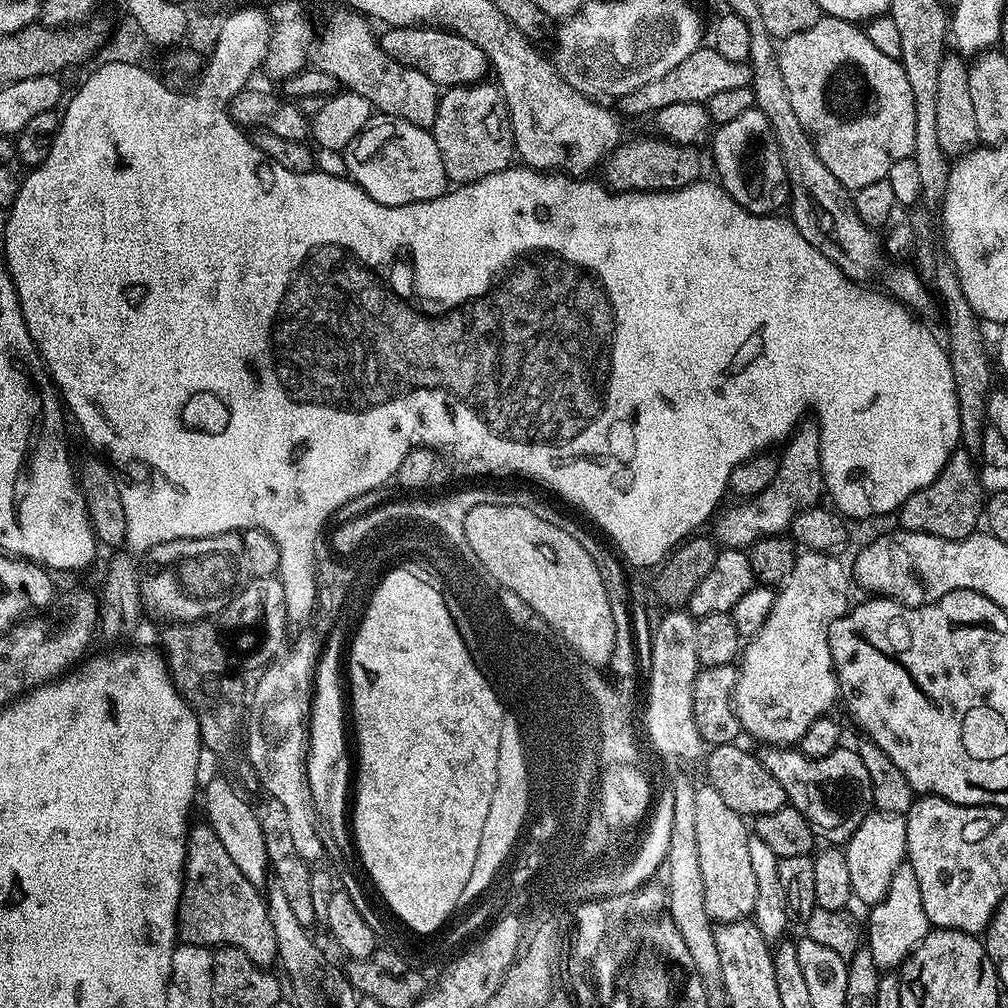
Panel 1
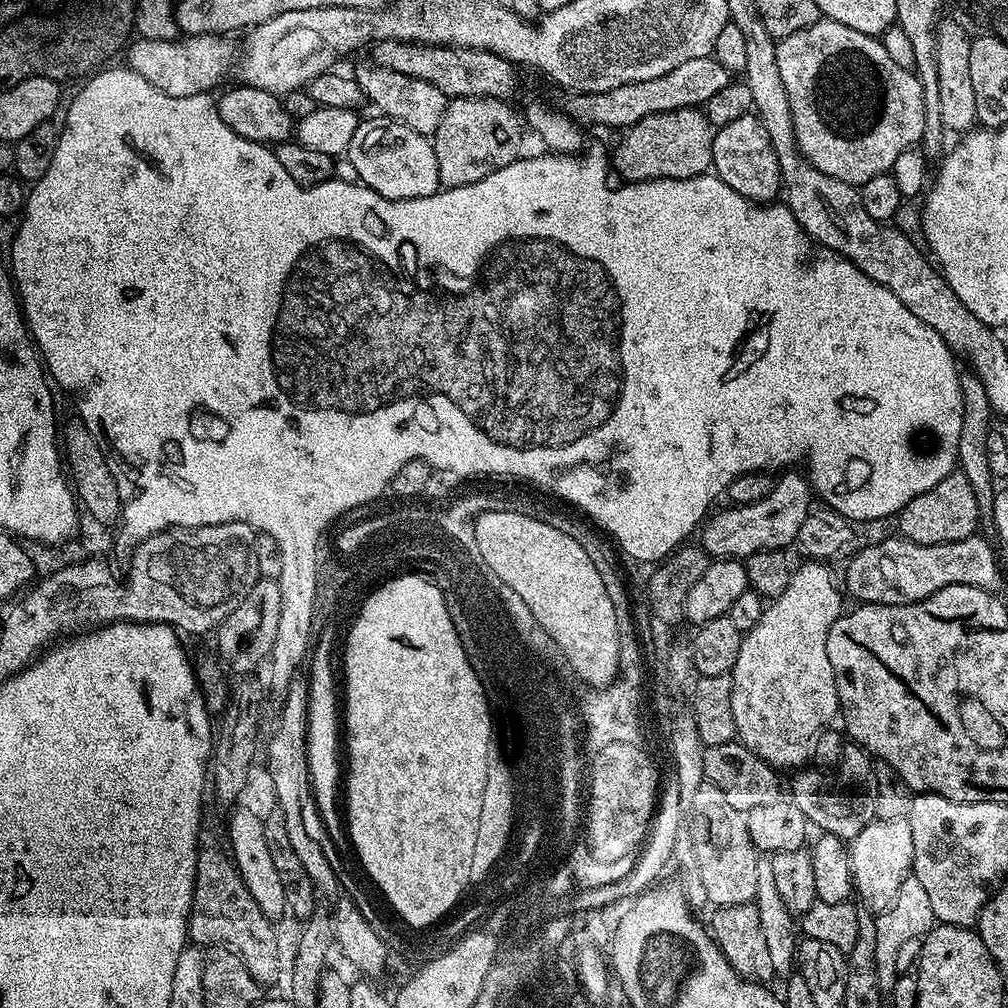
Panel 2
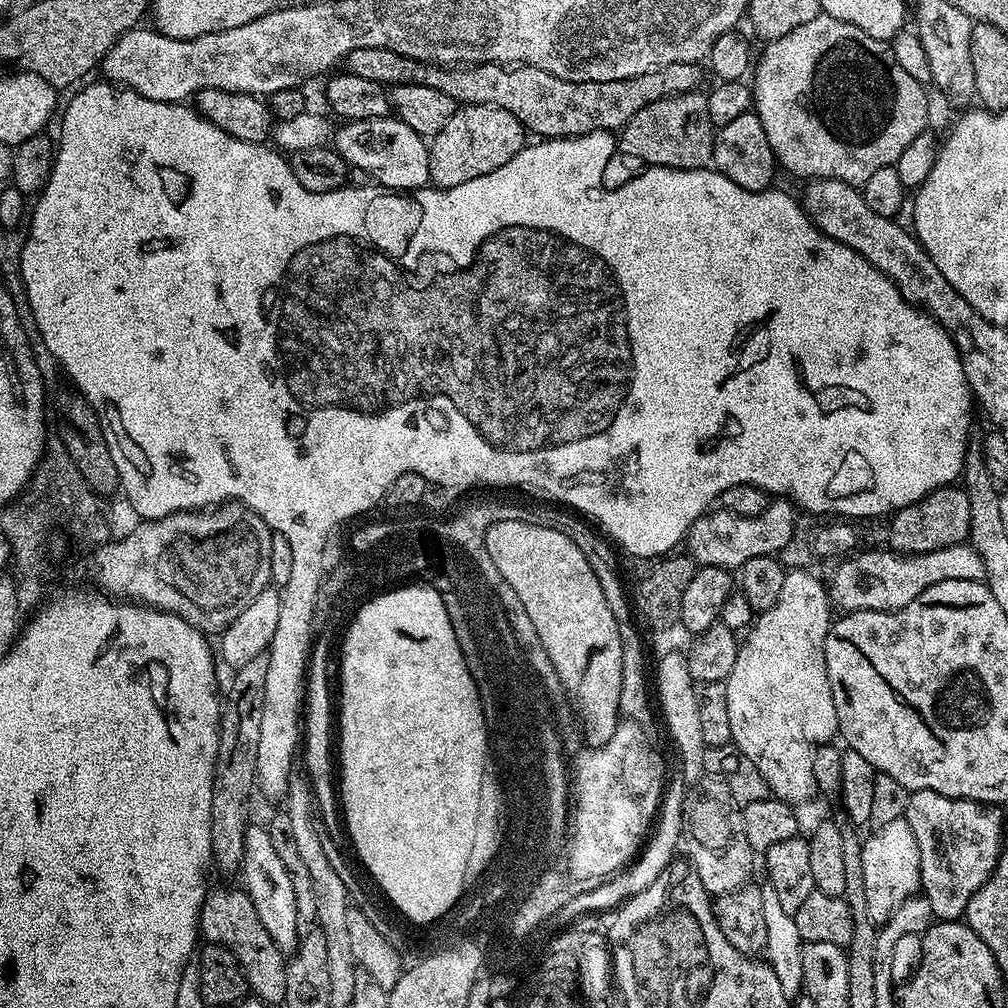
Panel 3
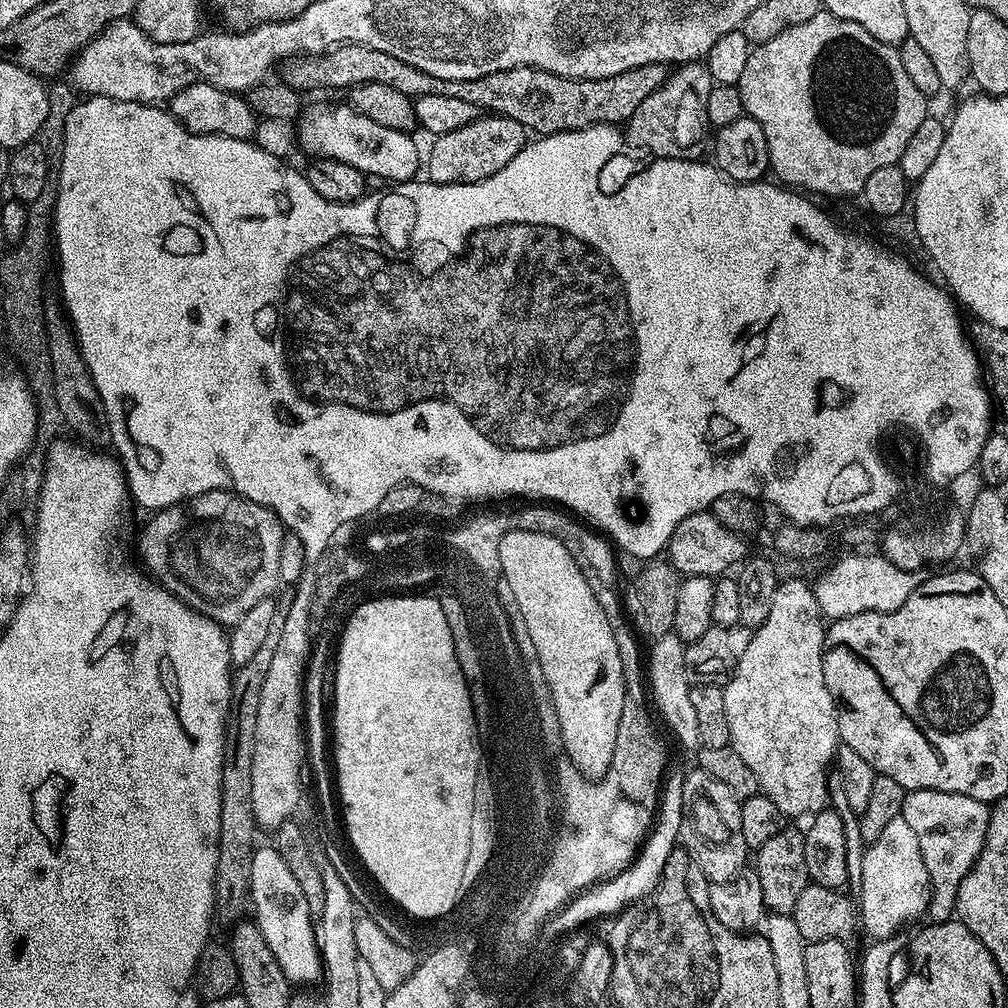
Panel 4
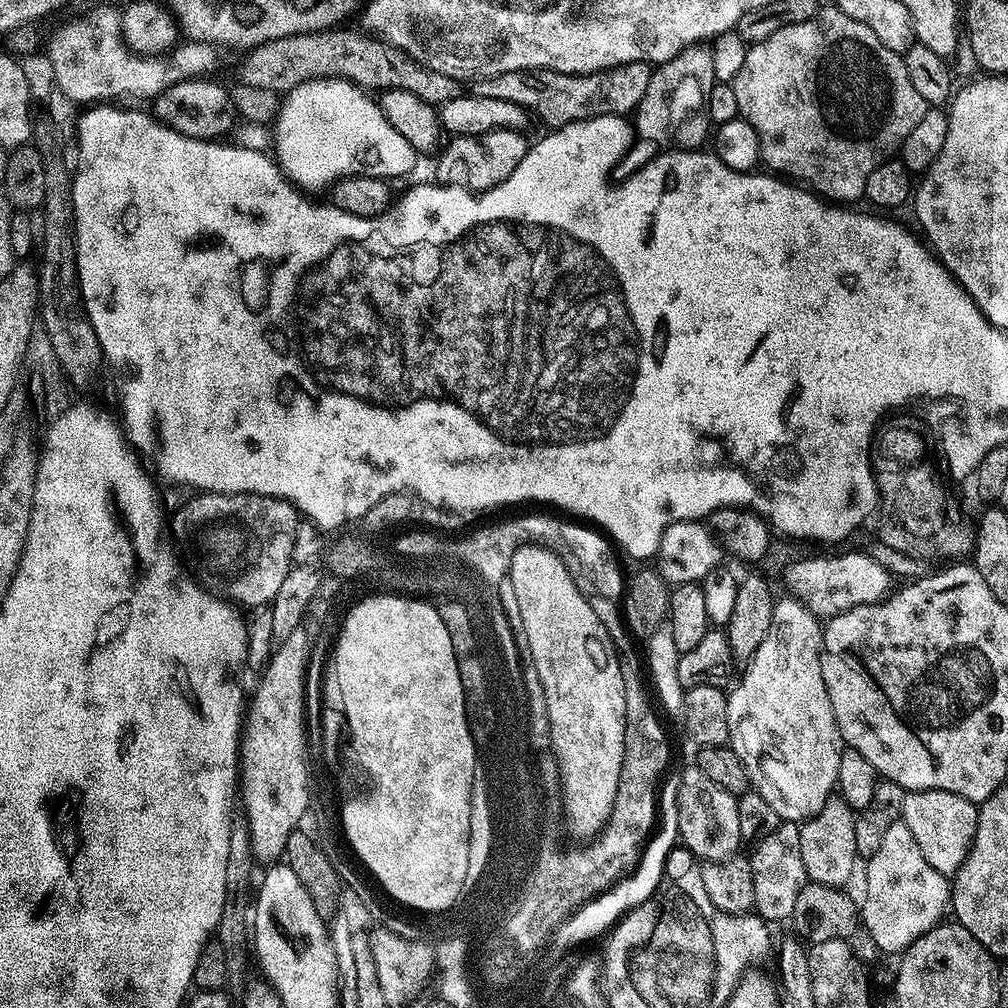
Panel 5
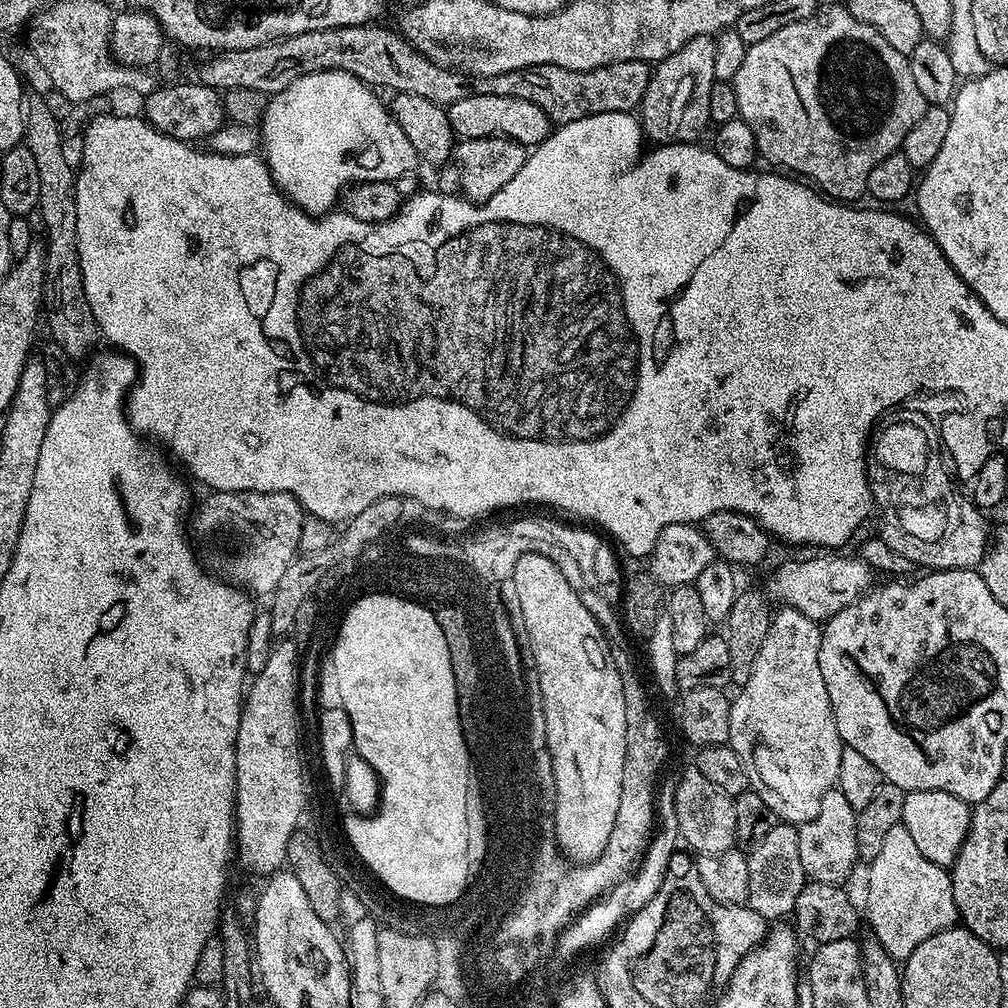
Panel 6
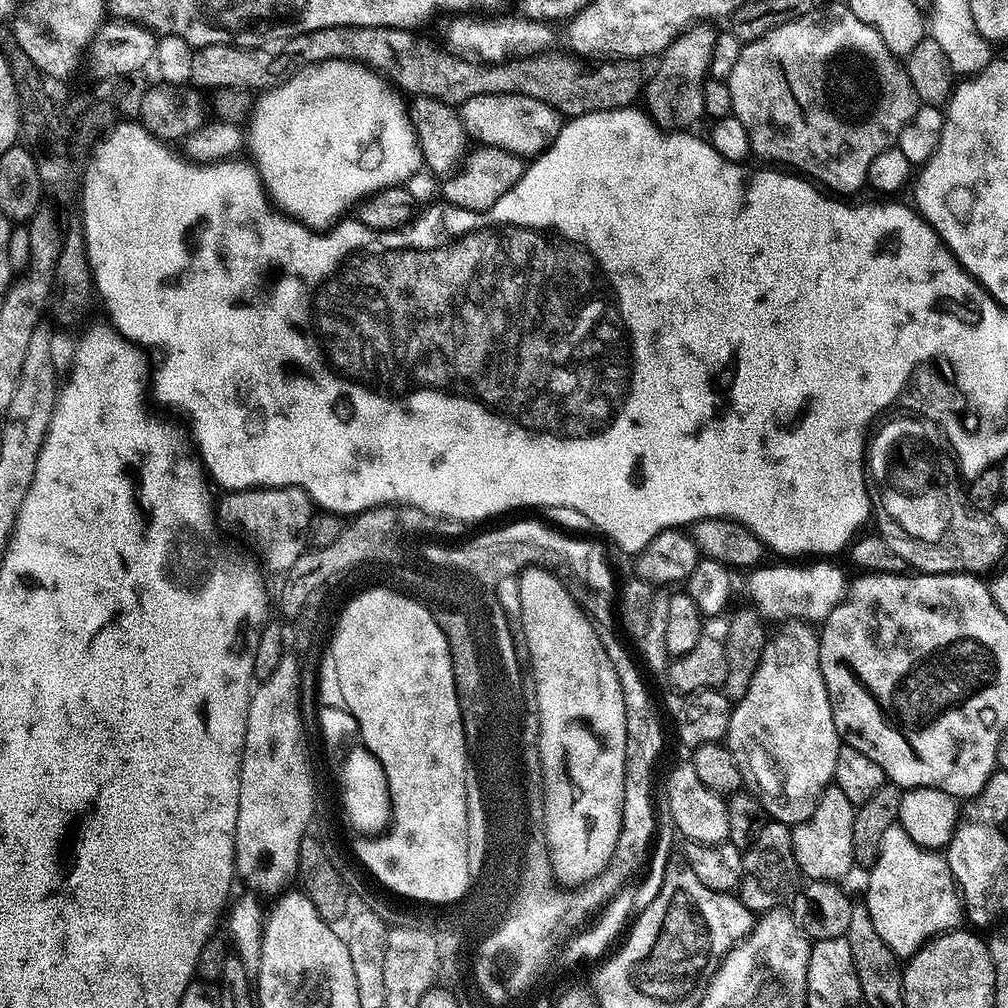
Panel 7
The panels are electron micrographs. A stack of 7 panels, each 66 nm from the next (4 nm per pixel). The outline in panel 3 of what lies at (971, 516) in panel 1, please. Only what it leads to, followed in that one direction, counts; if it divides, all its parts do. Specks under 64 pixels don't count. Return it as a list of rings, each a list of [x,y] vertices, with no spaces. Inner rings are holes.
[[[949,486],[939,488],[921,498],[918,510],[905,510],[898,518],[888,525],[888,540],[891,551],[906,556],[926,554],[930,550],[942,550],[946,546],[963,544],[969,539],[970,498],[964,493],[963,487]]]

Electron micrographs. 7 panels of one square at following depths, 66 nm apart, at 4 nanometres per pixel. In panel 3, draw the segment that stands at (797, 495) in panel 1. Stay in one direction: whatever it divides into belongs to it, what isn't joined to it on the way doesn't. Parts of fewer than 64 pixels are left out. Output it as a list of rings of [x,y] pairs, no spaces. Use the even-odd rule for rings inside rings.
[[[776,498],[769,503],[768,509],[755,518],[742,518],[723,510],[709,510],[699,516],[688,528],[686,537],[687,555],[699,567],[718,566],[729,570],[739,570],[750,558],[776,556],[792,540],[796,532],[798,509],[787,498]]]

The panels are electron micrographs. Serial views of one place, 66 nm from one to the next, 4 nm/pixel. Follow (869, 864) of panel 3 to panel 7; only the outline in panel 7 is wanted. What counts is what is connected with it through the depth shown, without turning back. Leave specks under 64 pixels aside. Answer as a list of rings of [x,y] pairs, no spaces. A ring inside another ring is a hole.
[[[894,826],[882,834],[882,846],[872,865],[868,876],[868,913],[874,922],[874,930],[882,937],[882,942],[894,950],[894,954],[901,958],[912,956],[923,944],[927,944],[934,936],[942,932],[951,932],[961,927],[965,919],[964,902],[960,898],[960,889],[956,886],[956,880],[947,859],[939,851],[923,848],[906,834],[906,830]]]

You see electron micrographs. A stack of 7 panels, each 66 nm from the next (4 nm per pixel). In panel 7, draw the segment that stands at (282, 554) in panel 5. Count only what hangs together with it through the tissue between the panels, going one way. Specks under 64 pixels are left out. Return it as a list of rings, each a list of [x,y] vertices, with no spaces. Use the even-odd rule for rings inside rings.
[[[249,488],[228,490],[223,495],[218,500],[219,519],[221,516],[226,523],[237,524],[253,536],[267,565],[276,565],[284,574],[309,547],[314,505],[303,488]]]

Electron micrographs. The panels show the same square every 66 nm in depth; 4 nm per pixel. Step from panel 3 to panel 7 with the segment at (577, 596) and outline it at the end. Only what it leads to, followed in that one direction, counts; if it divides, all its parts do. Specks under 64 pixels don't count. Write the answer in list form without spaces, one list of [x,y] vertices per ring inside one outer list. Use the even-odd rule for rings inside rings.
[[[529,567],[519,573],[521,610],[519,631],[528,647],[527,663],[532,666],[536,683],[541,774],[544,781],[545,837],[550,842],[550,855],[555,861],[558,878],[576,880],[599,875],[612,851],[612,840],[618,840],[623,825],[624,763],[626,762],[626,711],[618,674],[599,640],[593,623],[580,601],[554,572]]]

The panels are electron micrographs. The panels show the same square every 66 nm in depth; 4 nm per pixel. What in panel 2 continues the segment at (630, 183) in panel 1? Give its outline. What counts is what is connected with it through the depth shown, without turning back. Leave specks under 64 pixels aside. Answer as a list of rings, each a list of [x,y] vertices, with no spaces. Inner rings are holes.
[[[678,108],[669,112],[654,114],[650,118],[642,118],[642,122],[632,124],[623,133],[624,136],[616,144],[616,153],[610,156],[610,164],[624,182],[638,180],[685,180],[695,176],[703,176],[712,168],[712,138],[714,129],[708,117],[700,108]]]

